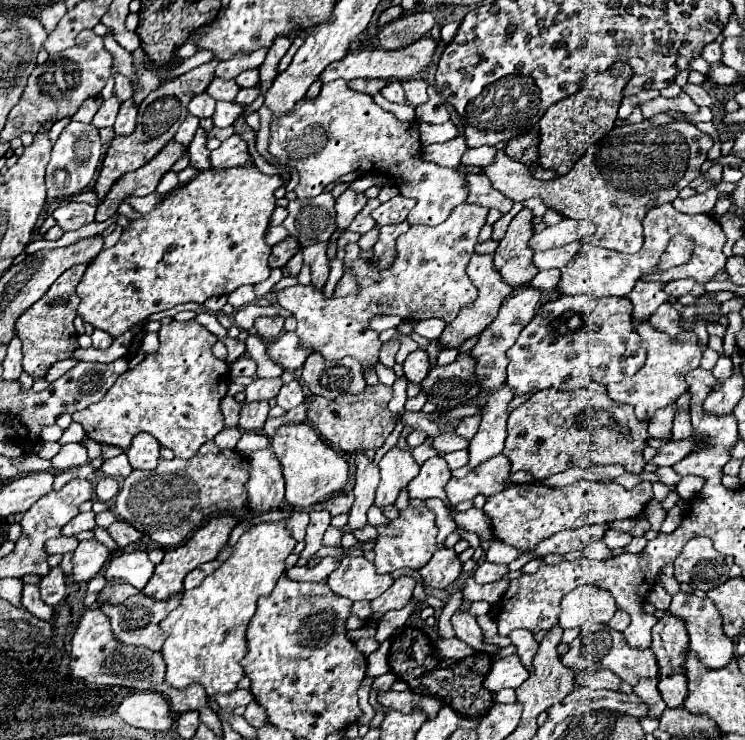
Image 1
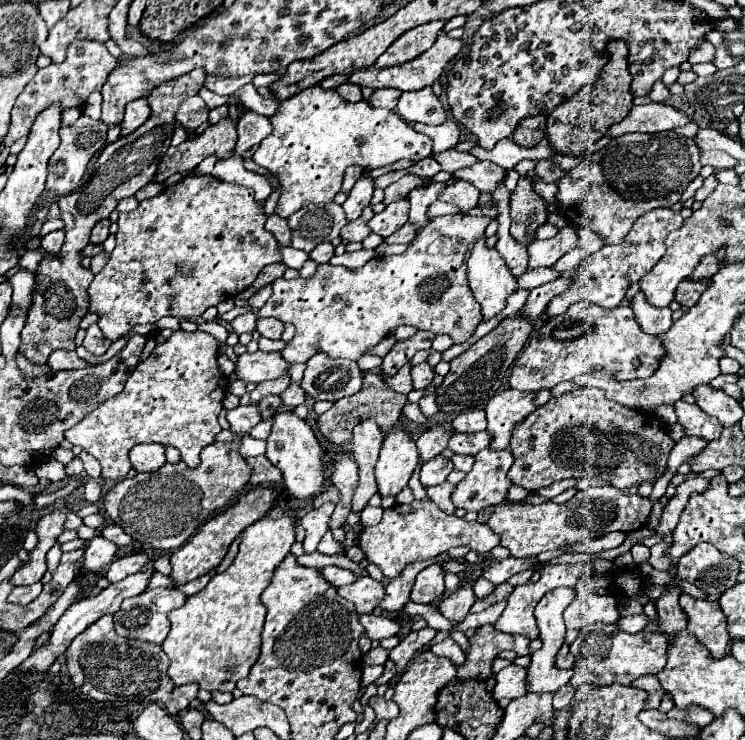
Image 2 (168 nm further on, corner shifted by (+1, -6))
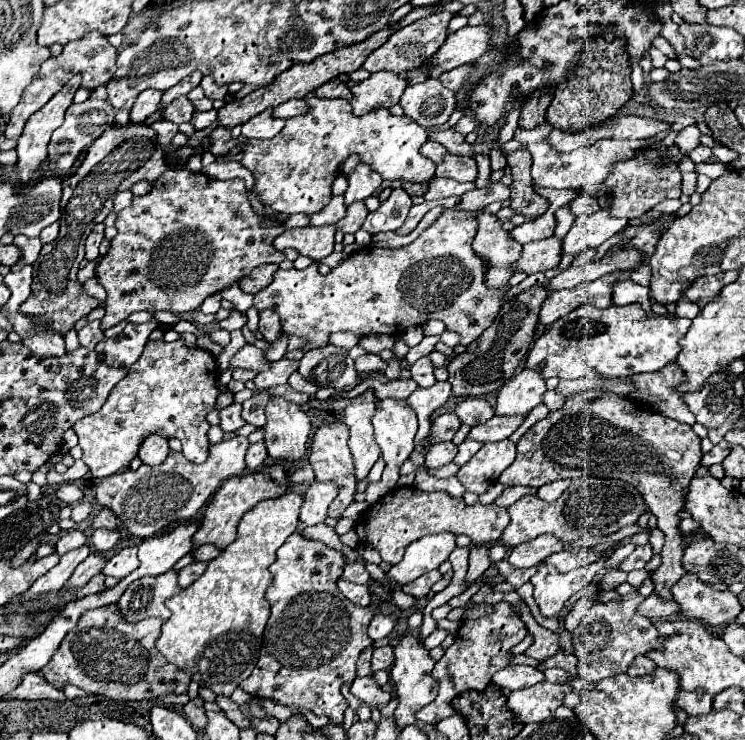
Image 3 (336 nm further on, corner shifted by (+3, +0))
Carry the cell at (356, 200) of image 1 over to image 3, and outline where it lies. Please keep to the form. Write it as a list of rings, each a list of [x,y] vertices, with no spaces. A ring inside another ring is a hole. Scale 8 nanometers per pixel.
[[[363,162],[357,164],[357,168],[347,176],[347,180],[349,180],[349,188],[345,192],[345,204],[369,198],[383,182],[381,176],[369,164]]]

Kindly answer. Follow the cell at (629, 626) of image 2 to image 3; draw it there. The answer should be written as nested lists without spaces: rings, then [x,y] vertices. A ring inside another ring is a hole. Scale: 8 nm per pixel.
[[[653,592],[649,598],[645,598],[645,600],[641,602],[641,606],[637,608],[637,612],[639,612],[641,616],[651,618],[651,620],[663,620],[663,618],[667,618],[667,616],[671,616],[671,614],[681,612],[681,606],[677,606],[675,600],[663,600],[661,596],[657,596],[657,594]]]

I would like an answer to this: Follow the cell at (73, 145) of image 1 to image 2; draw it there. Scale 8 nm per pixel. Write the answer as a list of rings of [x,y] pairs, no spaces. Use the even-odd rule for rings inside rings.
[[[81,116],[75,124],[61,128],[61,146],[55,150],[55,154],[49,160],[49,174],[47,174],[47,190],[57,194],[69,194],[75,192],[85,176],[89,160],[105,146],[107,126],[101,120],[91,120],[89,116]]]

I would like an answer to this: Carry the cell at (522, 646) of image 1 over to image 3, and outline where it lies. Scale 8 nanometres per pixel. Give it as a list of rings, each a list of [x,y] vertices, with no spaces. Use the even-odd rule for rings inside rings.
[[[497,602],[493,604],[493,612],[485,614],[475,620],[463,620],[461,628],[455,636],[453,646],[449,646],[443,654],[443,658],[433,668],[433,678],[439,682],[439,696],[423,706],[417,714],[417,720],[437,724],[439,720],[453,716],[455,710],[451,706],[453,698],[461,696],[465,690],[477,690],[483,692],[487,684],[491,682],[491,676],[511,664],[511,648],[517,646],[527,636],[527,626],[523,620],[513,612],[509,602]]]

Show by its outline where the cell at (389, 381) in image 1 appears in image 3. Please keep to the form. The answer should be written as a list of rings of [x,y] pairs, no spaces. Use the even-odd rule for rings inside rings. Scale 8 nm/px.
[[[365,354],[361,358],[355,360],[355,370],[361,372],[375,372],[375,370],[383,370],[385,368],[385,360],[381,360],[377,354]]]

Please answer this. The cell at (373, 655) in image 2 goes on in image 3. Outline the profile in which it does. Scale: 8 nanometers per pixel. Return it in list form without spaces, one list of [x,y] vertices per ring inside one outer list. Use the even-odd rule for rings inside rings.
[[[383,646],[373,650],[373,660],[371,660],[371,668],[373,672],[377,670],[387,670],[393,664],[393,648],[391,646]]]

